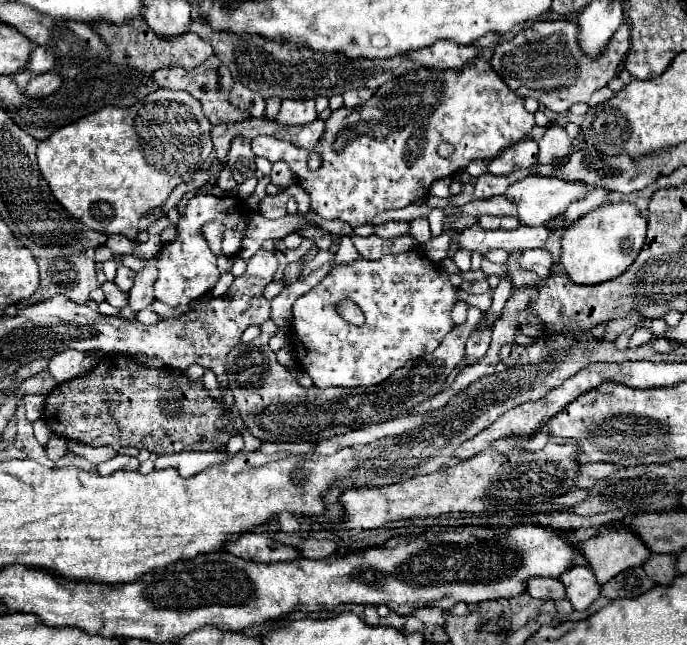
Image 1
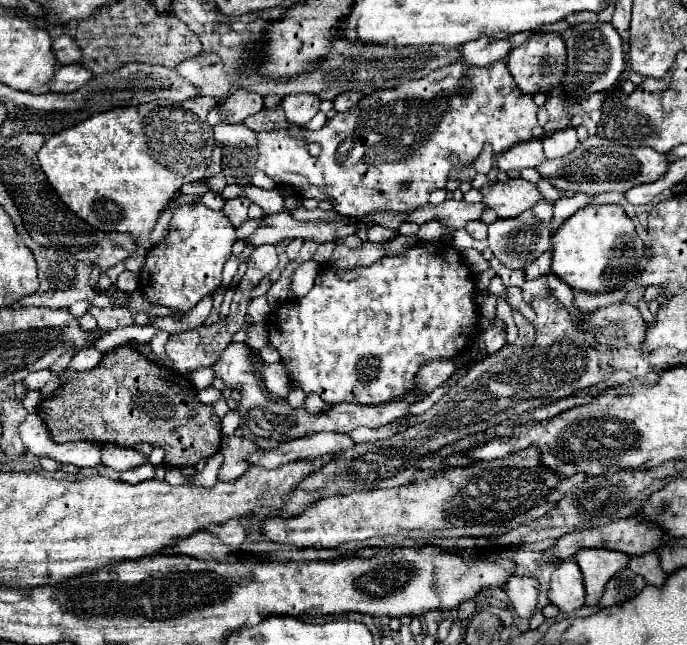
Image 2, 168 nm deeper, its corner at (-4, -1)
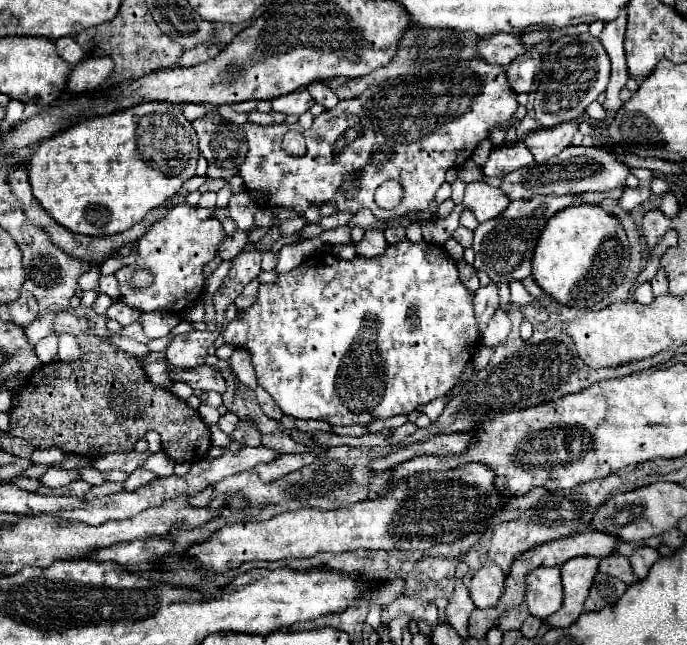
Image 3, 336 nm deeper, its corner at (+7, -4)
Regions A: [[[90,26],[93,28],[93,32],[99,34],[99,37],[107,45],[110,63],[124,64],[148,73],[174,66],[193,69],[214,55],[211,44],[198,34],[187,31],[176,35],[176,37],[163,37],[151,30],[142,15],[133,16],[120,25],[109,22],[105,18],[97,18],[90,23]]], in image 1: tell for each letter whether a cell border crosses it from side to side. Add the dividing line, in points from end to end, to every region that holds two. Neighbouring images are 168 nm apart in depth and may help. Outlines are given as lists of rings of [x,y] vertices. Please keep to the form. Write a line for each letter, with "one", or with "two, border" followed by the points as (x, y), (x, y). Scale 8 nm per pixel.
A: one

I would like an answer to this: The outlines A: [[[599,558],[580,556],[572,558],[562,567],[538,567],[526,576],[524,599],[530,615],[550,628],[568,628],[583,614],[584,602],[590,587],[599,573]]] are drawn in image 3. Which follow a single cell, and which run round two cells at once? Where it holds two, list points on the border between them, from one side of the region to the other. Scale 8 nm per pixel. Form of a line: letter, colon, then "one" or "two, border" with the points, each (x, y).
A: two, border (560, 567), (563, 594), (561, 605), (549, 618), (542, 620)

